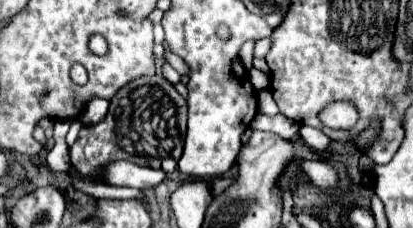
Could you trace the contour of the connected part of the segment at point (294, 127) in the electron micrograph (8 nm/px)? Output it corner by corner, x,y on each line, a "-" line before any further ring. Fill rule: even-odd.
258,113
252,127
258,131
272,131
284,139
292,139
300,129
298,123
294,123
292,119
286,119
286,115
282,115
282,113
276,113
276,115

